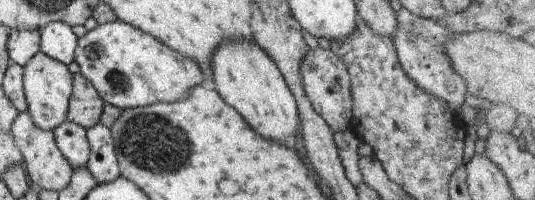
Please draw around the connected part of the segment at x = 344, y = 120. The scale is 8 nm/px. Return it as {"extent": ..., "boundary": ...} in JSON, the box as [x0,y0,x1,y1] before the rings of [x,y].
{"extent":[300,46,353,131],"boundary":[[[320,46],[314,50],[307,48],[300,58],[300,73],[305,94],[309,97],[315,112],[329,124],[329,128],[339,131],[351,126],[353,96],[347,64],[331,49],[325,50]]]}

